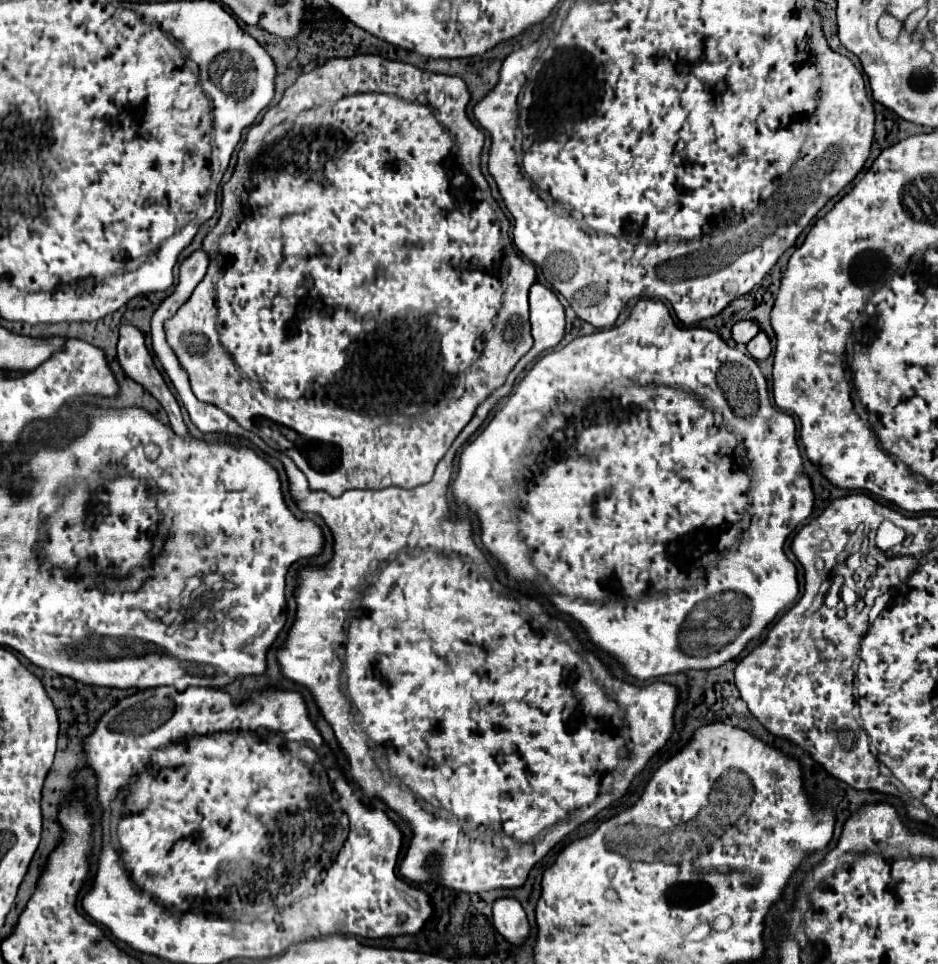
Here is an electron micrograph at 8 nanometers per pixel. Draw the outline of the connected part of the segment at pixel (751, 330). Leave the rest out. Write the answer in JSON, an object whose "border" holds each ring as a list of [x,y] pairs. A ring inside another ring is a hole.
{"border":[[[741,320],[741,322],[737,322],[737,324],[733,326],[731,336],[733,336],[733,340],[735,340],[737,344],[747,344],[757,332],[759,332],[759,326],[757,326],[755,322],[751,322],[751,320]]]}

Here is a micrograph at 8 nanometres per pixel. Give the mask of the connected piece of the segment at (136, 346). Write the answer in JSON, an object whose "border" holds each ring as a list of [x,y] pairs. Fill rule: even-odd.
{"border":[[[121,326],[119,344],[117,344],[117,358],[121,368],[139,384],[143,384],[165,408],[171,428],[175,434],[187,436],[187,426],[181,418],[181,408],[171,394],[169,386],[165,384],[161,372],[153,364],[153,356],[147,350],[143,334],[135,326]]]}

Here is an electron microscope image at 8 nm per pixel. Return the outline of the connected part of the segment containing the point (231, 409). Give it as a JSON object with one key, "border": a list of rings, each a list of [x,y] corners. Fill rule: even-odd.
{"border":[[[371,54],[333,58],[313,72],[301,74],[297,82],[285,90],[283,100],[277,106],[271,106],[259,124],[249,128],[245,144],[239,150],[235,172],[223,186],[223,214],[217,226],[203,240],[203,248],[211,256],[209,270],[193,296],[165,324],[167,342],[177,354],[181,366],[187,370],[195,396],[205,404],[221,408],[241,424],[241,428],[259,434],[259,438],[271,448],[287,454],[295,466],[303,470],[311,490],[341,496],[351,488],[379,490],[387,486],[415,488],[427,484],[437,462],[469,424],[479,404],[485,402],[499,384],[505,384],[507,374],[533,346],[527,294],[535,276],[523,278],[523,288],[519,288],[521,296],[515,296],[519,290],[505,288],[505,248],[501,226],[491,206],[489,184],[479,170],[483,134],[465,114],[469,98],[465,82],[457,76],[425,72],[411,64]],[[433,108],[441,108],[441,122]],[[505,292],[509,292],[507,312],[501,312],[501,306],[505,306]],[[427,392],[441,394],[427,396]]]}

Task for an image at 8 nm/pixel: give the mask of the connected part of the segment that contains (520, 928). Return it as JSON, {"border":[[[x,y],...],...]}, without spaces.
{"border":[[[499,898],[493,904],[493,922],[497,932],[511,944],[521,946],[529,934],[531,926],[527,922],[525,910],[515,898]]]}

